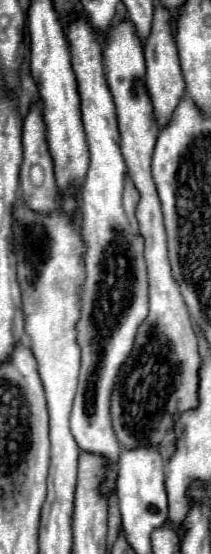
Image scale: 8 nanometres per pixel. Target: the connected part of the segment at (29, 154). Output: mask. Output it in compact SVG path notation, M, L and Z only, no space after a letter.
M32 103L26 119L24 119L24 133L22 133L22 147L24 147L24 161L20 167L20 183L22 183L22 197L26 205L40 213L50 213L56 207L56 179L54 179L54 161L48 151L46 141L46 123L42 121L42 109L38 103Z

